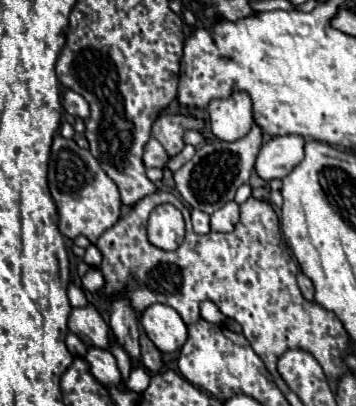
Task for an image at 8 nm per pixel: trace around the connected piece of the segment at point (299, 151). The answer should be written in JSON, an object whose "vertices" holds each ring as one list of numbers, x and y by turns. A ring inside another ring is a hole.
{"vertices":[[276,136,268,140,256,158,256,172,264,180,284,178,304,156,302,136]]}

